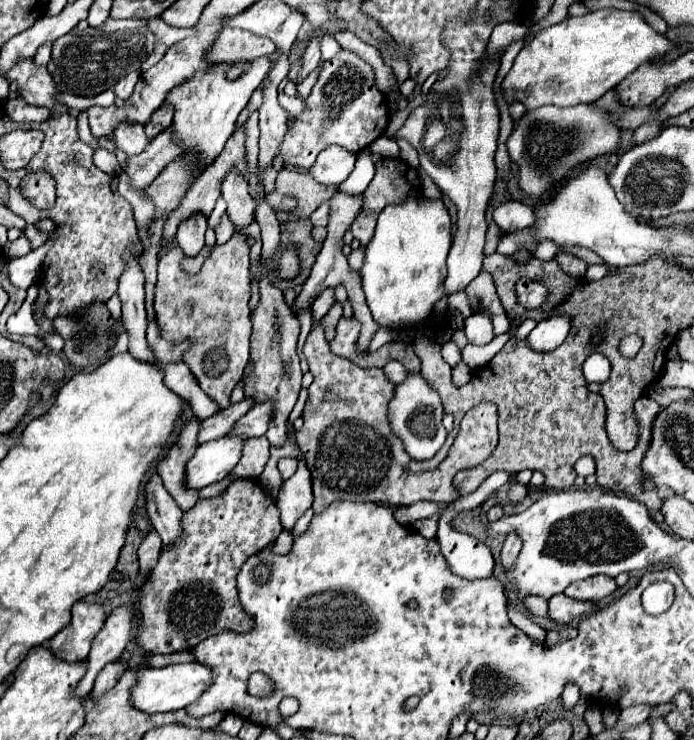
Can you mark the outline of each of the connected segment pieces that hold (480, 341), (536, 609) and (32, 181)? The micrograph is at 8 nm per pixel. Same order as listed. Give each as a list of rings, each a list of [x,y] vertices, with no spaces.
[[[472,313],[464,319],[464,333],[472,345],[488,345],[492,341],[492,323],[486,313]]]
[[[526,597],[524,605],[528,607],[528,611],[536,617],[546,617],[546,609],[548,609],[548,601],[544,597]]]
[[[36,171],[22,181],[22,193],[40,210],[54,207],[56,201],[55,181],[45,171]]]

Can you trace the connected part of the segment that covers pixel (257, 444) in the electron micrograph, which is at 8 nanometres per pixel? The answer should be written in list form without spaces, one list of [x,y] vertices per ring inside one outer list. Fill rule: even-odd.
[[[252,437],[246,441],[244,451],[242,451],[242,459],[232,469],[230,475],[256,479],[256,477],[260,477],[266,463],[268,463],[268,441],[266,441],[266,437]]]

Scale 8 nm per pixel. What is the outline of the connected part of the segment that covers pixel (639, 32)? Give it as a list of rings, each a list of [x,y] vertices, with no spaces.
[[[598,9],[582,17],[566,17],[562,23],[542,29],[514,59],[512,69],[502,81],[502,91],[508,101],[518,99],[526,109],[536,109],[542,105],[570,107],[580,103],[592,103],[600,99],[606,91],[624,81],[640,65],[652,61],[658,55],[666,55],[676,49],[668,37],[654,31],[638,11],[620,11],[620,9]]]

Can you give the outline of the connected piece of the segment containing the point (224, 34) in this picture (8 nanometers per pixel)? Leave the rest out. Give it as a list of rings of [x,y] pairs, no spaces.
[[[226,27],[218,33],[214,45],[206,51],[206,61],[238,61],[238,59],[256,59],[276,51],[276,45],[270,39],[252,35],[250,31],[240,31]]]

